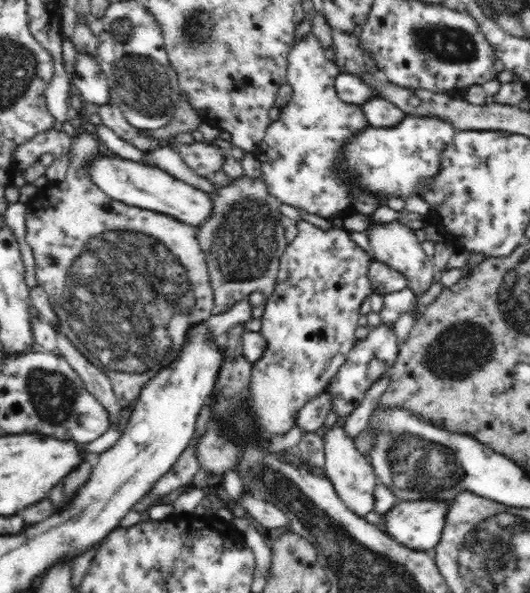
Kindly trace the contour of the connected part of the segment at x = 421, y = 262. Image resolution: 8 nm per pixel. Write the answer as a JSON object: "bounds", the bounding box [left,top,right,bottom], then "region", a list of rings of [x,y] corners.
{"bounds":[366,220,438,297],"region":[[[397,220],[390,223],[373,223],[366,230],[366,233],[375,260],[389,265],[399,273],[403,273],[409,279],[409,286],[407,287],[411,288],[411,291],[415,291],[415,296],[418,297],[428,289],[428,286],[431,286],[431,283],[437,281],[438,272],[430,261],[430,257],[423,251],[413,231],[400,220]]]}

